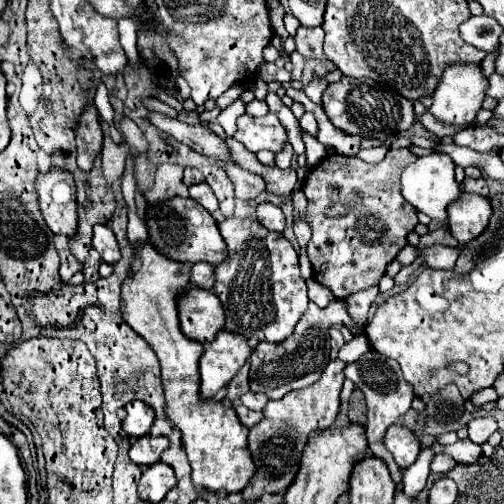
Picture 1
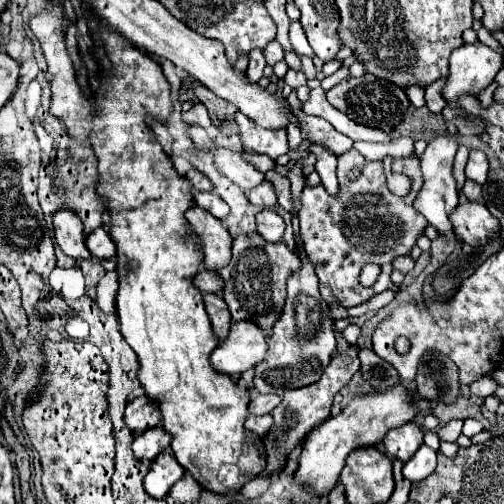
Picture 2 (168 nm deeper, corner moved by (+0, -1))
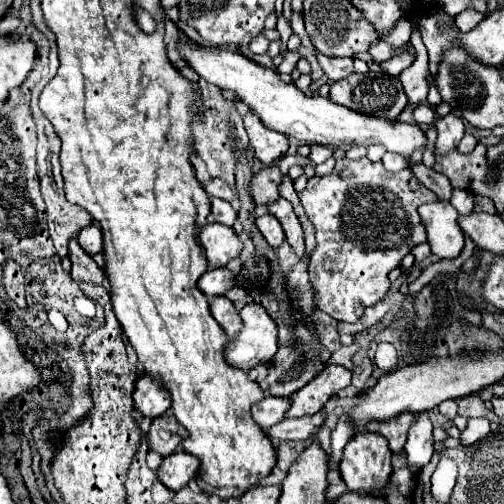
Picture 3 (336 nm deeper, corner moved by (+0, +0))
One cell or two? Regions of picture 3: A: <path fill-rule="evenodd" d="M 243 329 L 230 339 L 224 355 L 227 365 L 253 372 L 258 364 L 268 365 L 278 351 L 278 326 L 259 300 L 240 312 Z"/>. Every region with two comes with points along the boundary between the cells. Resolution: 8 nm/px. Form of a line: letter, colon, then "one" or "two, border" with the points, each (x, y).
A: one

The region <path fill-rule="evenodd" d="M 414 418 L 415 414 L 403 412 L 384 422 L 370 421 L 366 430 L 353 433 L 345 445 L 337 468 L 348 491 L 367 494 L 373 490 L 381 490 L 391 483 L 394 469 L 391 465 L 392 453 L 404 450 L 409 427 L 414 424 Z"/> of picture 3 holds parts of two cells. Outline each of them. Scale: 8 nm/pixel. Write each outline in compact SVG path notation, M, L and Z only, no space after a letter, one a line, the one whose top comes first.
M403 412L394 419L389 419L384 422L370 421L366 425L368 432L373 432L383 435L387 439L389 448L393 452L401 452L404 450L409 427L414 424L415 414L411 412Z
M368 430L354 432L345 445L343 455L338 463L338 472L348 491L367 494L385 488L391 483L394 466L391 465L392 450L387 439Z

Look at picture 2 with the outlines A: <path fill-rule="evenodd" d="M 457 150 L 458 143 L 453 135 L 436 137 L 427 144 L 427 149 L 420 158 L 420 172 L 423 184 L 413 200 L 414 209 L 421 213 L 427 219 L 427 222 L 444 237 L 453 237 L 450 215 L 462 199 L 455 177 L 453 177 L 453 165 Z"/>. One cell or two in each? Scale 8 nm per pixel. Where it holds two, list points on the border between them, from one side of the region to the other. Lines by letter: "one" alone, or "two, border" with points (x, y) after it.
A: one

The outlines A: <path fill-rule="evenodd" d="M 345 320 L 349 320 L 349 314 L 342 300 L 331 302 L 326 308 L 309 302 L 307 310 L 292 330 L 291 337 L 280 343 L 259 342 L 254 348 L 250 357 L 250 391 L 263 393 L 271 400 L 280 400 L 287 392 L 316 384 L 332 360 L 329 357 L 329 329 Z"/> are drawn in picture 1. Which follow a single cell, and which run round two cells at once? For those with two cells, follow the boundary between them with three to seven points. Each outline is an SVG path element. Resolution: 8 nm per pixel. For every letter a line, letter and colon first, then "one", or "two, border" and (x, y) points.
A: one

